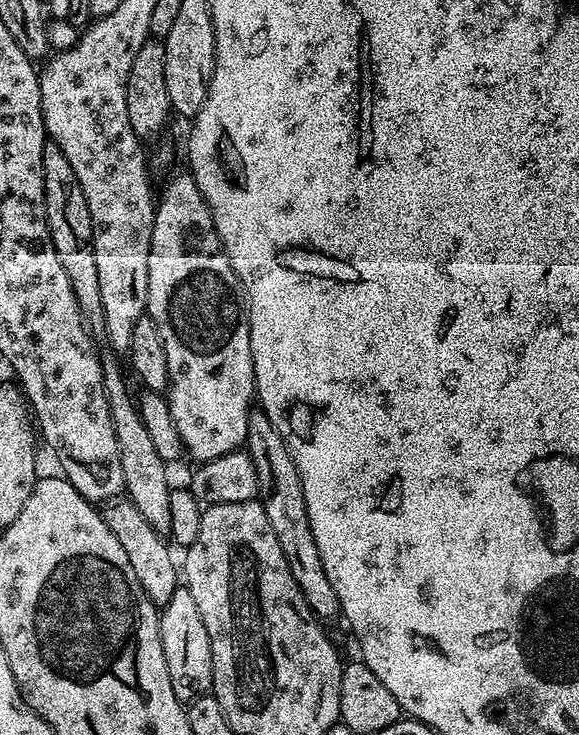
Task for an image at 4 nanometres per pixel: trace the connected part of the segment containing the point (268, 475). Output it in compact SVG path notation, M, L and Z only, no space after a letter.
M252 410L248 415L246 451L258 474L258 499L266 510L266 518L270 518L270 527L278 537L282 554L286 554L286 562L290 566L290 574L294 574L294 582L298 582L298 590L302 590L310 610L321 621L327 622L331 616L339 617L338 594L334 594L334 586L330 586L330 578L326 578L326 570L322 570L318 546L314 546L314 530L310 530L310 518L306 514L306 498L302 494L302 478L298 478L298 466L294 466L294 458L282 434L278 434L274 422L270 422L270 418L262 410Z

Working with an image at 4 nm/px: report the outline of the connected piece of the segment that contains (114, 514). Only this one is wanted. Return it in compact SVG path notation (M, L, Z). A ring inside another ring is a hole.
M117 498L105 503L102 515L106 526L110 526L114 538L118 538L118 543L122 545L122 550L126 550L130 570L134 570L134 575L138 578L142 590L146 590L153 604L157 606L168 604L170 594L174 594L178 586L178 564L177 561L176 564L172 561L171 550L173 549L169 541L160 536L158 530L150 526L150 522L146 522L145 516L138 511L138 506L134 506L134 502L130 502L127 498Z

